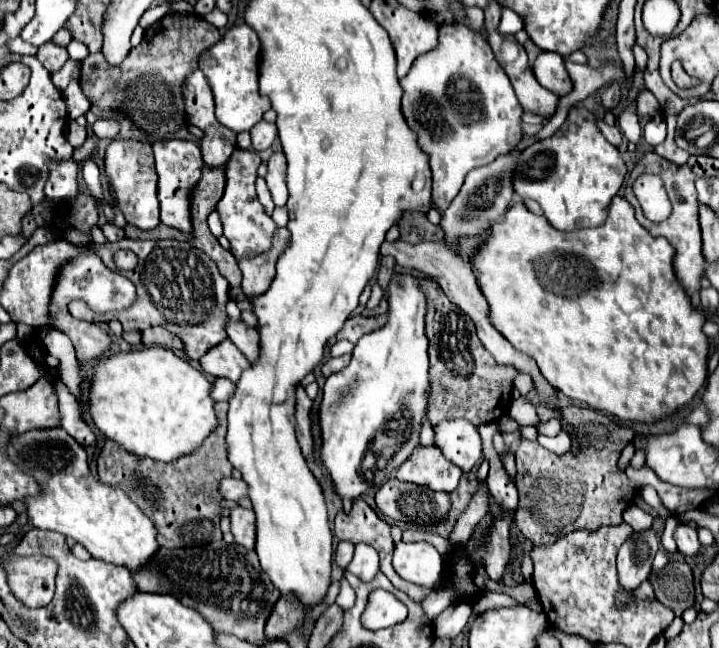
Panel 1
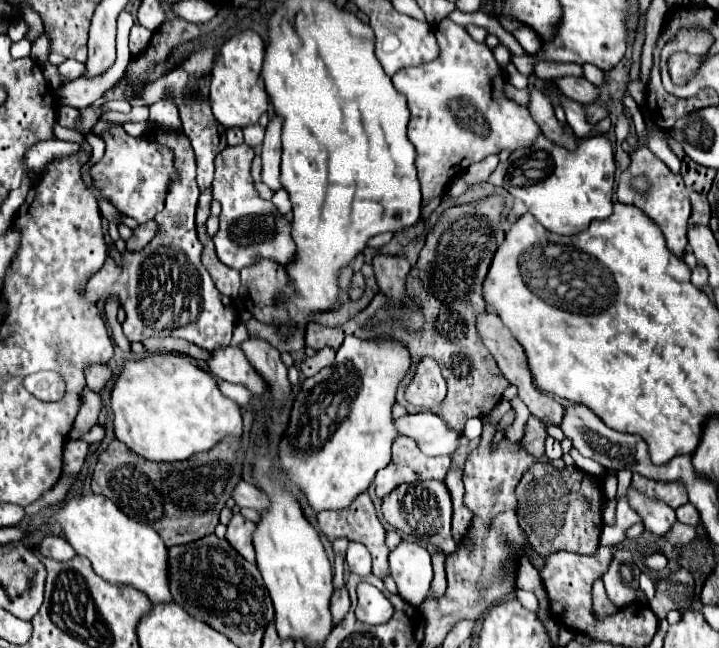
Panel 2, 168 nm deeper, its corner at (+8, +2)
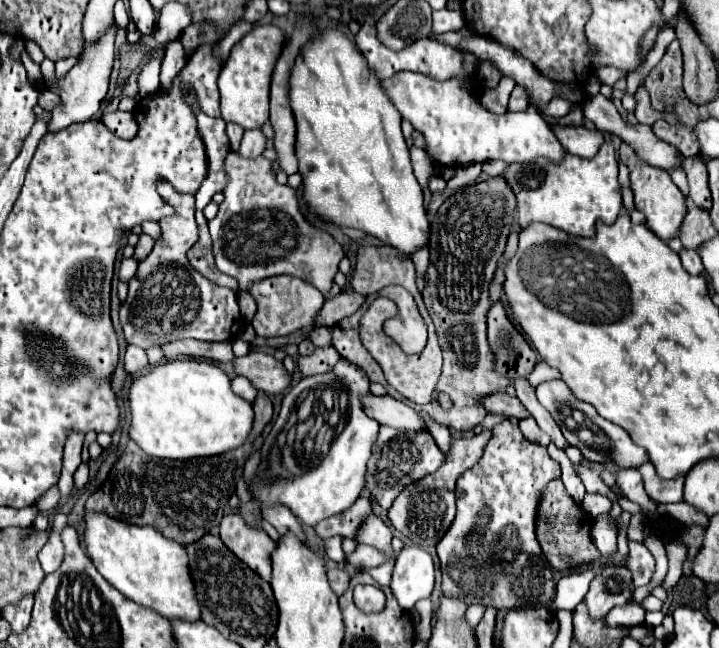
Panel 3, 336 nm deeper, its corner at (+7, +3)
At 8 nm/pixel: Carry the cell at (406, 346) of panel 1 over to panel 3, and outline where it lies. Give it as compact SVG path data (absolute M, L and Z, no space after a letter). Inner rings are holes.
M348 360L338 362L332 372L302 378L296 386L288 390L288 394L282 400L278 422L274 422L272 432L266 436L262 444L260 464L248 486L248 492L252 500L258 504L258 508L274 506L274 504L288 506L292 514L300 518L302 524L314 528L320 520L340 514L354 504L354 500L364 490L366 462L372 454L372 444L376 442L376 436L378 436L378 422L362 414L362 404L360 404L362 394L368 394L368 376L360 366ZM320 434L336 434L330 446L326 446L324 454L320 454ZM294 466L314 466L314 468L294 478Z

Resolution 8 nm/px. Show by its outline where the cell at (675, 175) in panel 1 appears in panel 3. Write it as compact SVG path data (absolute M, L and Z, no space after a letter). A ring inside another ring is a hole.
M622 144L620 150L620 160L628 166L630 170L630 180L632 180L632 192L634 192L634 204L636 204L636 210L640 210L644 216L646 216L646 226L662 240L668 240L672 236L676 236L680 224L682 224L682 218L686 214L686 198L684 194L678 190L678 186L672 182L670 174L660 170L660 168L652 168L650 164L642 162L636 152L628 146L628 144Z

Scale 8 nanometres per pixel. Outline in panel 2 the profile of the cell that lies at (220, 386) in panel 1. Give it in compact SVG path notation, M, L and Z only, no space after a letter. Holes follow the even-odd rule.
M219 381L219 389L225 397L229 397L231 401L235 401L237 405L247 405L251 401L251 393L247 389L243 389L241 385L233 385L233 383L225 383L225 381Z

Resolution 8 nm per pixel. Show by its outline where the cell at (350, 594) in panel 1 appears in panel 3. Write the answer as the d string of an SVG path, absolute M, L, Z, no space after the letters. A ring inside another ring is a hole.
M336 536L336 538L328 538L324 540L324 548L326 548L326 556L334 562L344 562L344 552L342 552L342 538Z

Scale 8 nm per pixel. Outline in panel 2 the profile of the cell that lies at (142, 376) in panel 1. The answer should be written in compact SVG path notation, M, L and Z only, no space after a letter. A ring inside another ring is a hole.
M153 353L143 359L127 359L111 389L111 409L115 437L123 441L133 453L157 463L189 459L195 453L209 451L225 435L241 437L243 433L239 405L221 395L213 375L193 365L187 357L179 357L173 353Z

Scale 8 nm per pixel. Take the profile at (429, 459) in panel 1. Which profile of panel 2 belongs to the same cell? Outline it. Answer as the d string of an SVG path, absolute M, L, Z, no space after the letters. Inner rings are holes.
M397 437L393 445L391 463L381 469L375 477L377 495L383 497L391 493L401 483L415 483L415 481L443 481L451 467L449 457L427 457L419 451L417 443L407 437Z

